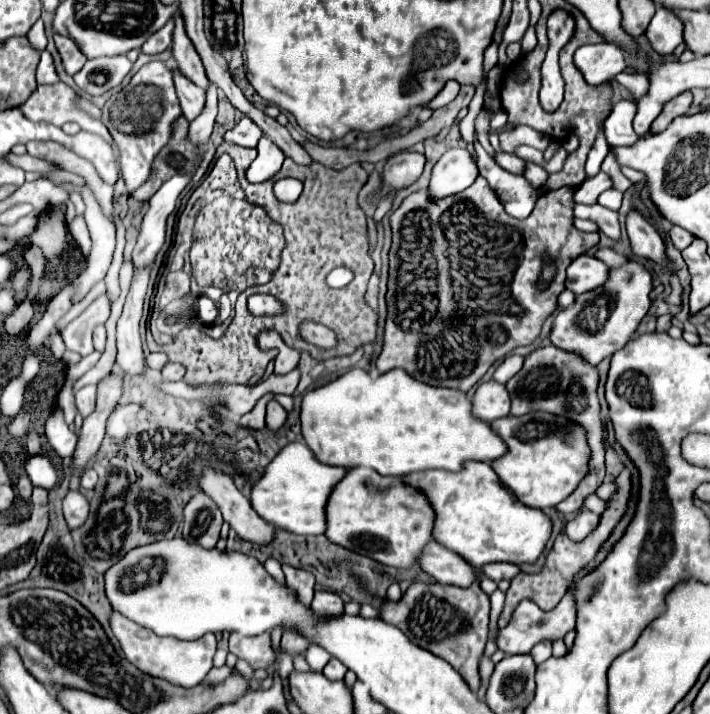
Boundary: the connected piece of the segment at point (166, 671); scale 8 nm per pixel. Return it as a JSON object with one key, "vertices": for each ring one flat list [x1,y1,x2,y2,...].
{"vertices":[[115,610,109,616,109,624,111,624,115,638,121,644,125,658,149,676,157,676,171,684,191,688,191,686,201,684,205,680,207,672,213,668,213,654,217,648,217,640,213,634,207,634,201,640,193,640,193,642,185,642,185,640,177,640,177,638,163,638,135,622,127,620,123,614,119,614]]}

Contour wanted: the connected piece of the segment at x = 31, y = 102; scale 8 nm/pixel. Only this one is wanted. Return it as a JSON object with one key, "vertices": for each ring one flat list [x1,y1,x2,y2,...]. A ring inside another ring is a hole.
{"vertices":[[63,82,37,86,37,90,19,108,33,122,49,122,55,126,63,126,65,122,77,122,83,130,101,130,101,124,79,108,77,92]]}

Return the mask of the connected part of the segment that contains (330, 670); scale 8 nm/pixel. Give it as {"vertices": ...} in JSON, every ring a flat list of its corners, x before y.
{"vertices":[[335,658,323,668,323,674,325,674,329,680,343,680,343,678,345,678,345,672,347,672,347,668,345,668,339,660,335,660]]}

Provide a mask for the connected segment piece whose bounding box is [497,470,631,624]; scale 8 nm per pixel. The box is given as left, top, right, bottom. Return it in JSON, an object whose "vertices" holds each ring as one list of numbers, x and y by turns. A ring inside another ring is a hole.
{"vertices":[[623,470,623,472,615,478,615,486,617,486,617,490,615,490,613,496,607,500,605,510,603,510,603,514,599,516,599,524,597,524,595,532,591,532,591,536,587,536,587,540,573,542,573,540,567,538,567,534,559,534,559,536,555,538,553,548,551,548,549,554,547,554,547,560,545,560,541,572,537,572,537,574,519,572,519,574,511,580,511,586,509,586,509,590,505,592,505,606,503,606,503,612,501,612,497,624,507,624,509,618,511,618,511,614,513,614,513,610,515,610,515,606,517,606,523,598,533,600,541,610,553,610,553,608,559,604,559,600,561,600,561,598,565,596,565,592,567,592,567,586,573,582,573,576,575,576,587,562,593,560,593,556,599,552,601,544,609,538,613,526,619,522,619,518,623,516,623,512,625,512,625,508,627,508,629,490,631,490,631,478,629,478,629,472,627,472,627,470]]}

